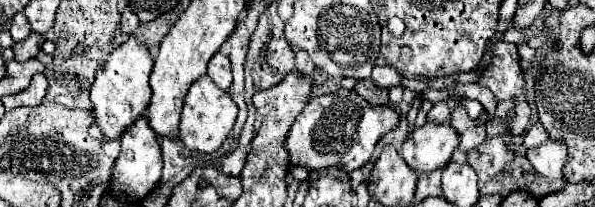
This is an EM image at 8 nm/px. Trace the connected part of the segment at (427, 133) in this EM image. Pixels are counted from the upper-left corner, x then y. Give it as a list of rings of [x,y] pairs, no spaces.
[[[425,123],[423,127],[415,127],[413,133],[407,137],[407,141],[401,147],[401,157],[405,159],[405,163],[413,171],[429,173],[429,171],[445,167],[457,145],[459,145],[459,135],[455,133],[455,129],[451,129],[451,125],[447,125],[447,123]]]

